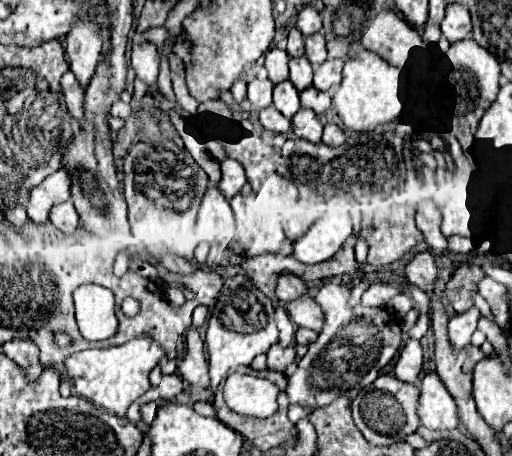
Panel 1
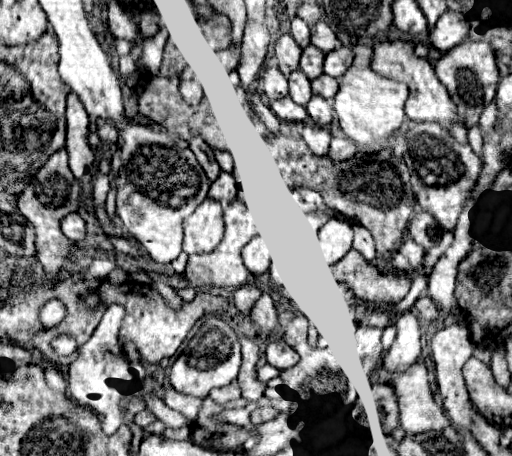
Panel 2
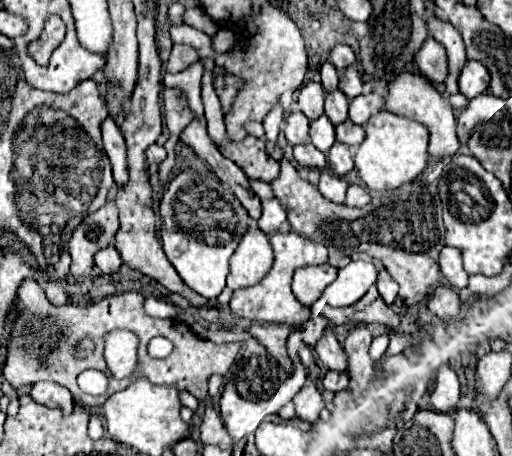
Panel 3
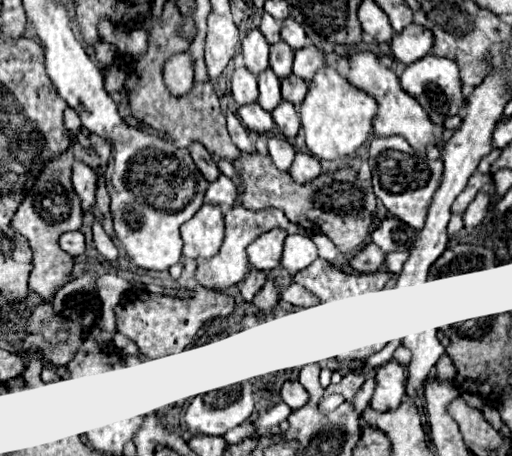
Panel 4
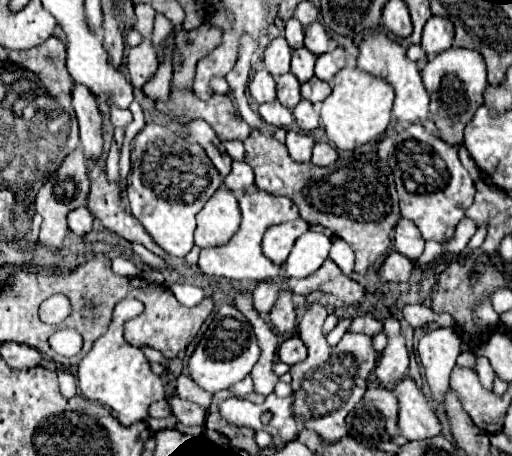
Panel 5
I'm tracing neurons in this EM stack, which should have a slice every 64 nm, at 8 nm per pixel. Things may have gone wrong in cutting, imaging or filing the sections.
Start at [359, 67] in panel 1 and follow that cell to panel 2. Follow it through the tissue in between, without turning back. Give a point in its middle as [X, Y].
[371, 106]

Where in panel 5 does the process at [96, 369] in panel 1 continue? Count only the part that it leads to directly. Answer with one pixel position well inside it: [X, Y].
[114, 373]

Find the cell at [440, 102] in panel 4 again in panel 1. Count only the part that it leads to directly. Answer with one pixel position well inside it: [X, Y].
[466, 81]

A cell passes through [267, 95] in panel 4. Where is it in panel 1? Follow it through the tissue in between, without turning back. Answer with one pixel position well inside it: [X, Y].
[286, 98]

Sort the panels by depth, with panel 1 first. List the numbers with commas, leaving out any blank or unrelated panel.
1, 3, 5, 2, 4

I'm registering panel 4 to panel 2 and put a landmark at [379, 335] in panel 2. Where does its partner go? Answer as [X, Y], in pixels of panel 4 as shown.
[366, 382]

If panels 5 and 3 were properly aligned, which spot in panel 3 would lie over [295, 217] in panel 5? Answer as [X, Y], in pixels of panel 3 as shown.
[326, 261]

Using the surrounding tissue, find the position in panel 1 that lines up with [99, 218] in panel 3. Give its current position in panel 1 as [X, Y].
[60, 175]

